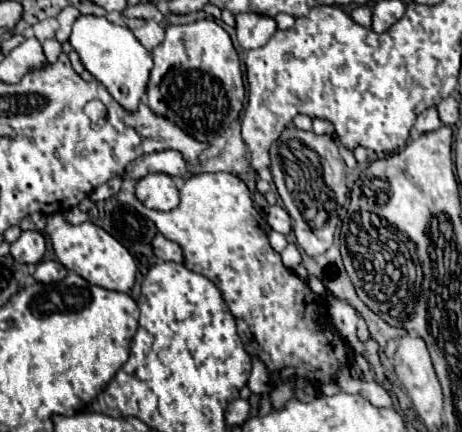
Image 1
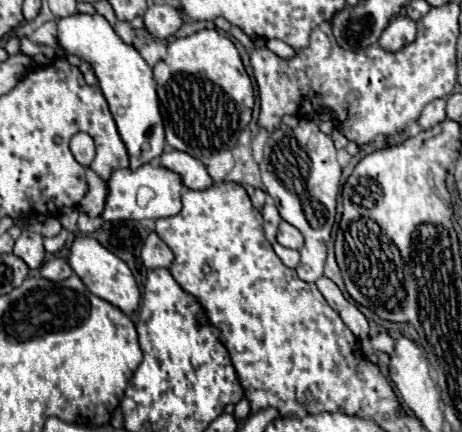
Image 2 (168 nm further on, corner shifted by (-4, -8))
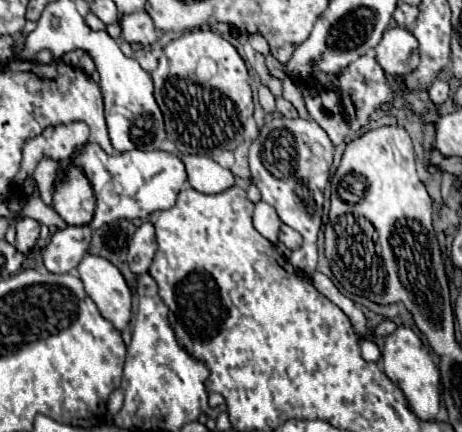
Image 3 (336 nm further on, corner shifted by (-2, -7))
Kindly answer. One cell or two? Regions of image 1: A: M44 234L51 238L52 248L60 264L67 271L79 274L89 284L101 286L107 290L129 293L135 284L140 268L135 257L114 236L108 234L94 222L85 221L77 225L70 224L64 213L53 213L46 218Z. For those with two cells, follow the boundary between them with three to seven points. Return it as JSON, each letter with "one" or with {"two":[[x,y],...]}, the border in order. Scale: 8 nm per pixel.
{"A":"one"}

